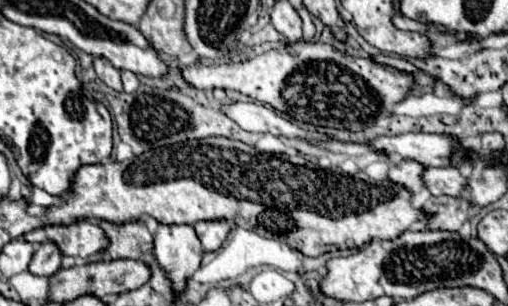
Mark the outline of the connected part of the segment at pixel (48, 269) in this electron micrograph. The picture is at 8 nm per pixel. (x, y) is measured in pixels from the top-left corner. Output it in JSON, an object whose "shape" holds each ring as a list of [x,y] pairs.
{"shape":[[[45,241],[41,245],[37,245],[29,271],[35,275],[47,275],[51,277],[53,273],[57,273],[59,265],[61,265],[61,249],[53,243],[53,241]]]}

